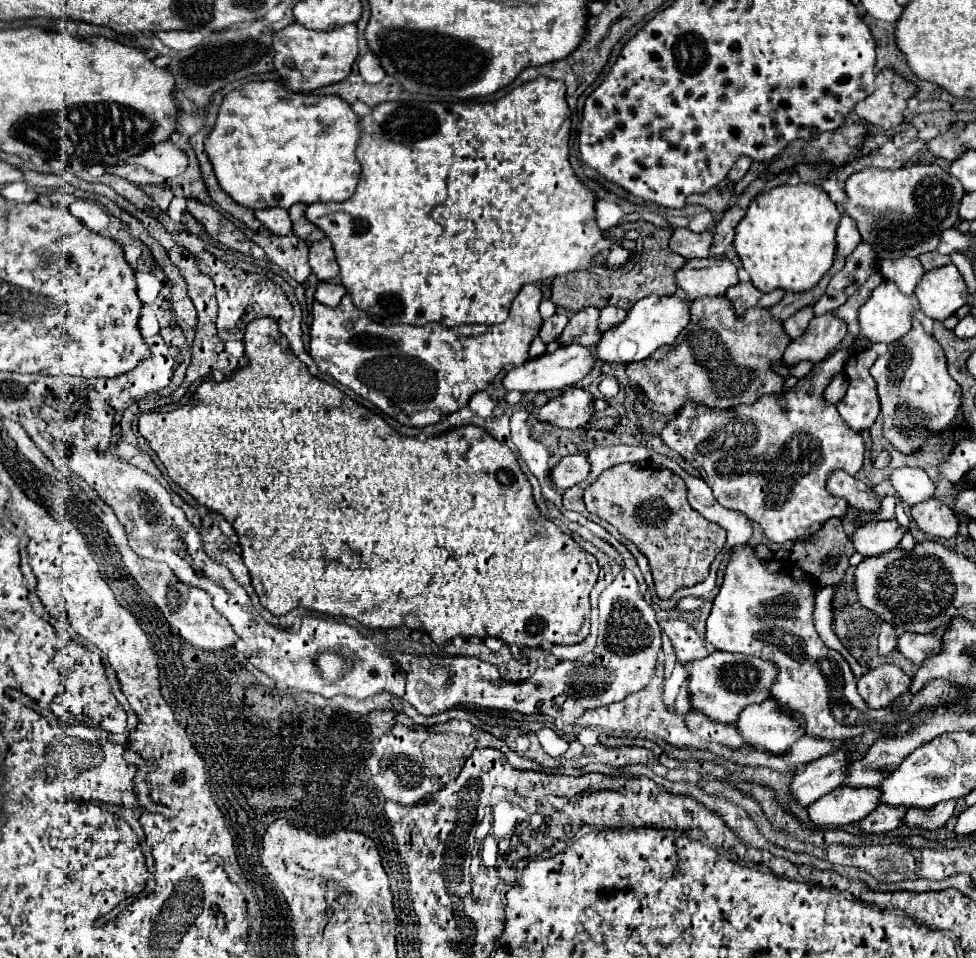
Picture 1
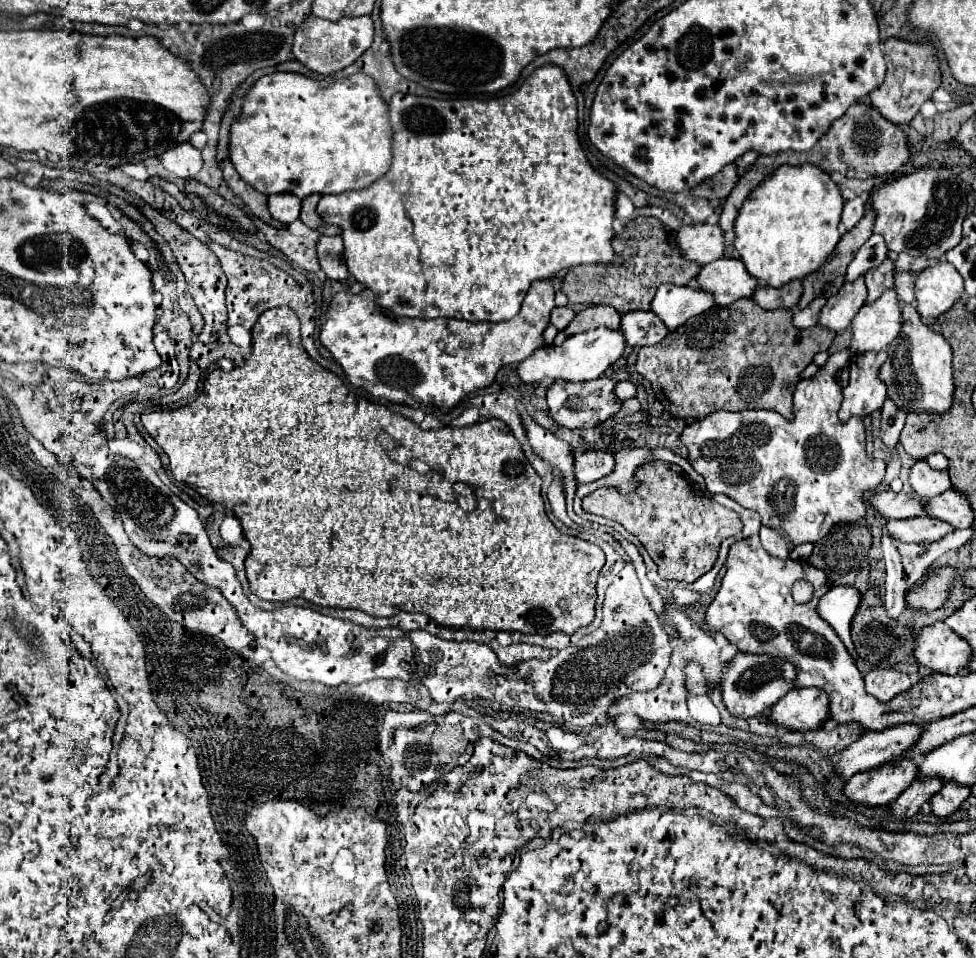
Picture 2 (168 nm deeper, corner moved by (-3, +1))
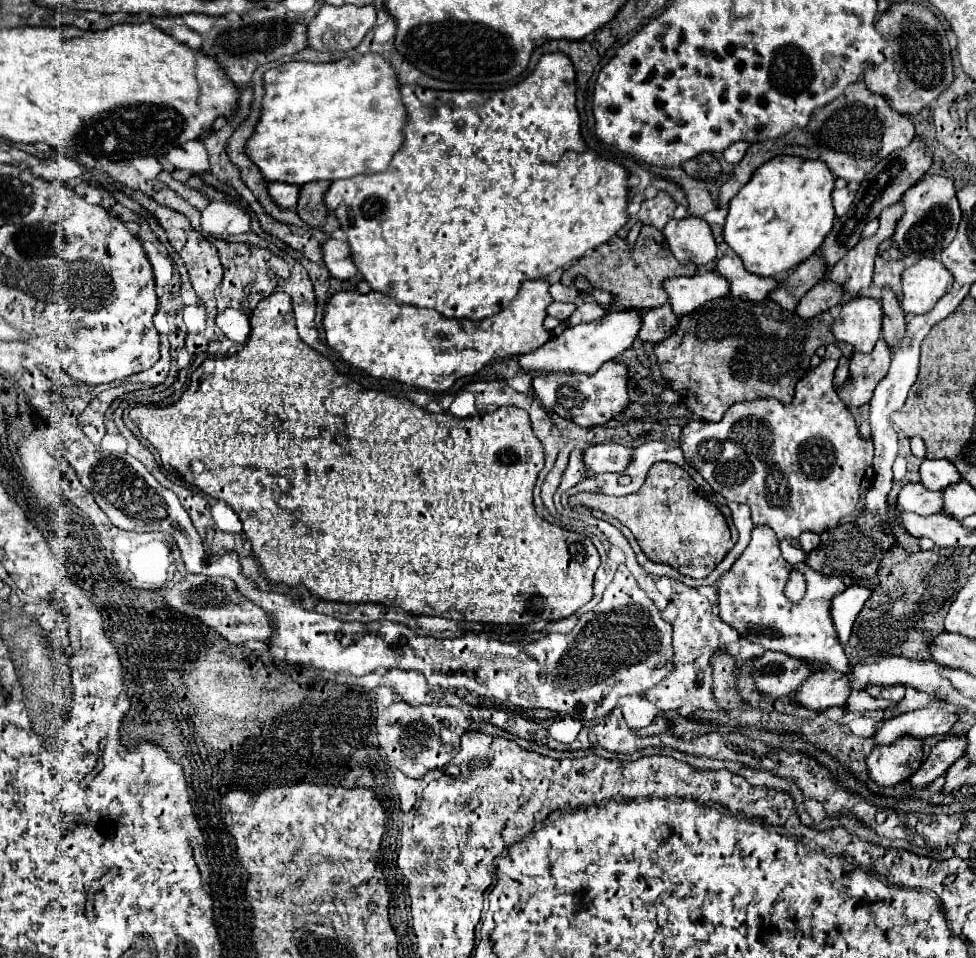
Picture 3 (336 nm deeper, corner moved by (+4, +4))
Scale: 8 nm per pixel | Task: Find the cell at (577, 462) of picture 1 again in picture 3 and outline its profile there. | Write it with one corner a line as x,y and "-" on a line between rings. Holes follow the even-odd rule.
600,444
584,450
584,466
592,474
622,472
630,462
630,448
620,444

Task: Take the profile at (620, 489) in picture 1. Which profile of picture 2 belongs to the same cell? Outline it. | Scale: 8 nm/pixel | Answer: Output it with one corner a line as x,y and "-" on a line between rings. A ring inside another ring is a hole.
651,461
639,469
641,487
629,495
619,495
607,487
583,497
583,511
601,515
621,523
629,533
637,535
647,553
659,567
659,575
667,581
693,583
715,565
723,539
739,535
743,529
735,511
705,497
679,471
679,467
663,461

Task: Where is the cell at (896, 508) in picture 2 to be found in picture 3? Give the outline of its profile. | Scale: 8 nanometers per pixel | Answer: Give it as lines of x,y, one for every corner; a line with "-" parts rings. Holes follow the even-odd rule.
920,482
904,484
896,496
896,510
914,512
920,516
930,516
942,510
940,492
926,490

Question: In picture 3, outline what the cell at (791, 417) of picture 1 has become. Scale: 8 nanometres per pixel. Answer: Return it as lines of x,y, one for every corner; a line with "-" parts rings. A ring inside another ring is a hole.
822,360
816,368
812,368
804,378
800,378
800,382
796,384
796,394
794,400
790,404
780,404
778,400
772,398
764,398
764,400
756,400
756,402
742,402
742,404
732,404
732,408
728,408
728,412
724,414
724,418
720,422
702,422
702,420
692,420
682,428
682,436
680,436
680,448
684,452
684,460
688,460
688,464
692,468
696,468
696,472
714,488
714,492
722,494
726,500
730,502
738,502
738,504
746,504
752,510
752,522
756,526
760,524
768,524
776,536
780,540
788,538
798,538
804,532
824,532
832,526
836,526
842,518
850,516
856,510
858,498
860,494
870,486
870,476
868,476
868,468
872,466
872,458
874,458
874,446
872,442
864,442
858,436
856,424
854,424
854,416
852,412
844,406
844,402
838,398
836,390
834,390
834,370
836,370
836,360

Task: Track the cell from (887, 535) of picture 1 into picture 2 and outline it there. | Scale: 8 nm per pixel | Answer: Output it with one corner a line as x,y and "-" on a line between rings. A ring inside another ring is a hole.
911,517
911,519
897,519
887,521
887,529
899,541
907,543
935,543
941,541
947,533
955,531
949,523
933,519
933,517

